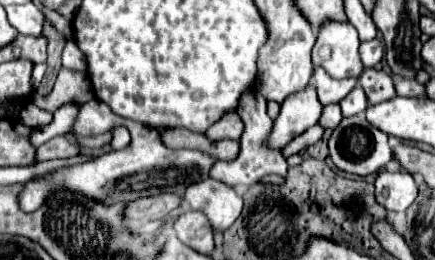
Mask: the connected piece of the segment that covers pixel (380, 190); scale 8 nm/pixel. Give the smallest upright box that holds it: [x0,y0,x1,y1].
[376,170,418,212]

